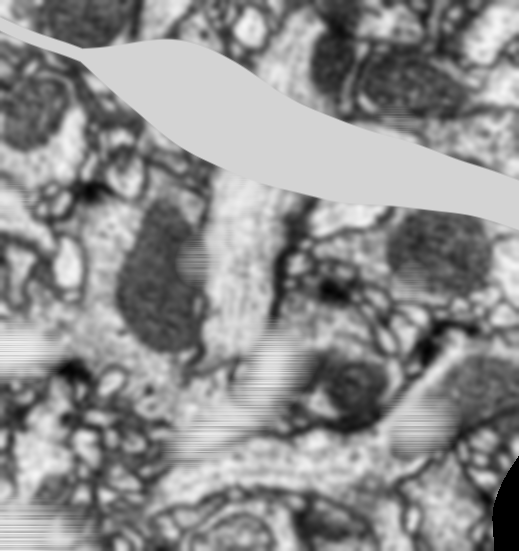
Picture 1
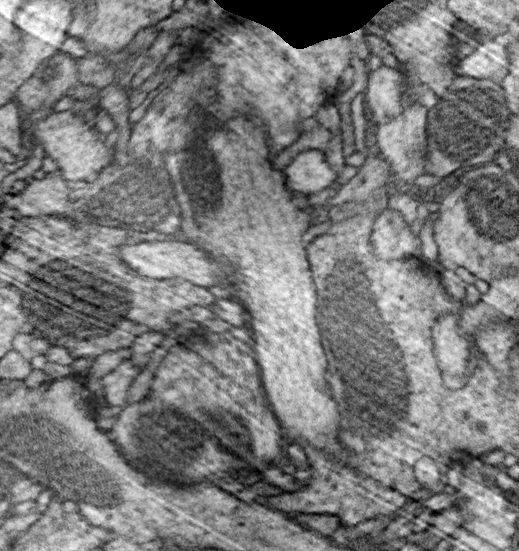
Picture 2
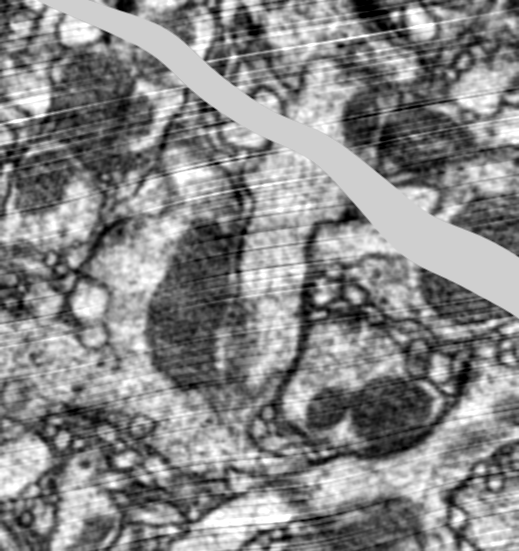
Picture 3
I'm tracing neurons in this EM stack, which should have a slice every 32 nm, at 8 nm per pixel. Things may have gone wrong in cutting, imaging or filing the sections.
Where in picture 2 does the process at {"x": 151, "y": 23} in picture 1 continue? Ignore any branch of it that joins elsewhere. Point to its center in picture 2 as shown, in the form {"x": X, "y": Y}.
{"x": 402, "y": 140}

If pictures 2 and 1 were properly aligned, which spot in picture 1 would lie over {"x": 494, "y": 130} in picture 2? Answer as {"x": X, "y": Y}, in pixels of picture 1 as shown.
{"x": 54, "y": 25}

